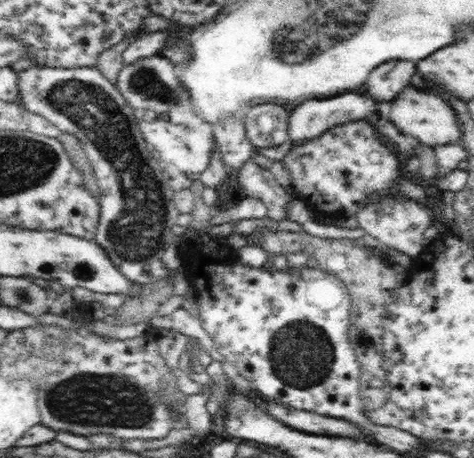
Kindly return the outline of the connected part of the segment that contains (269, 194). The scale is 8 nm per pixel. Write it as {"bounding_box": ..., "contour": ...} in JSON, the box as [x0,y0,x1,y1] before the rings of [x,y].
{"bounding_box":[237,160,296,222],"contour":[[[247,160],[237,171],[239,180],[238,198],[247,197],[260,199],[267,207],[267,217],[275,222],[286,219],[287,209],[296,195],[290,194],[287,187],[278,184],[269,169],[257,166],[252,160]]]}

